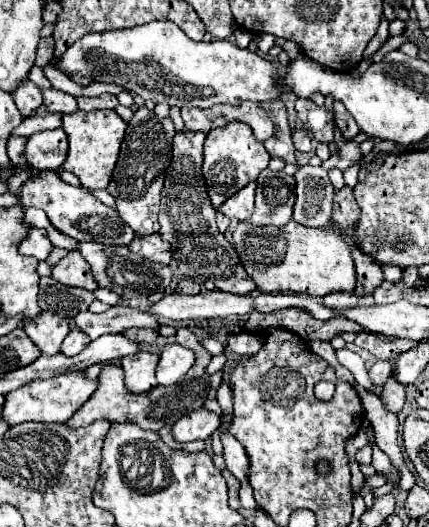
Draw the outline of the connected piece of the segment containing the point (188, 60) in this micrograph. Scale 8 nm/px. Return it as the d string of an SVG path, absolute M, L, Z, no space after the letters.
M169 20L127 30L87 34L51 64L61 72L79 72L97 78L97 82L113 82L125 90L137 92L145 100L167 102L169 106L211 108L215 104L239 106L245 100L271 102L281 98L281 88L275 80L275 64L261 58L257 52L241 50L229 40L193 42Z

